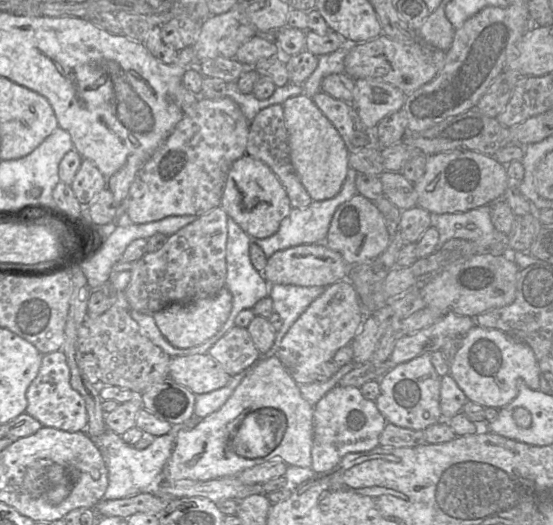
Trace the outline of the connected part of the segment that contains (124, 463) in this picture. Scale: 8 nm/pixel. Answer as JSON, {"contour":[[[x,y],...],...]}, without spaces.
{"contour":[[[110,429],[98,437],[90,438],[100,450],[108,469],[109,484],[103,497],[105,500],[122,499],[152,489],[160,479],[175,446],[175,438],[170,434],[155,437],[143,450],[126,444],[121,435]]]}

